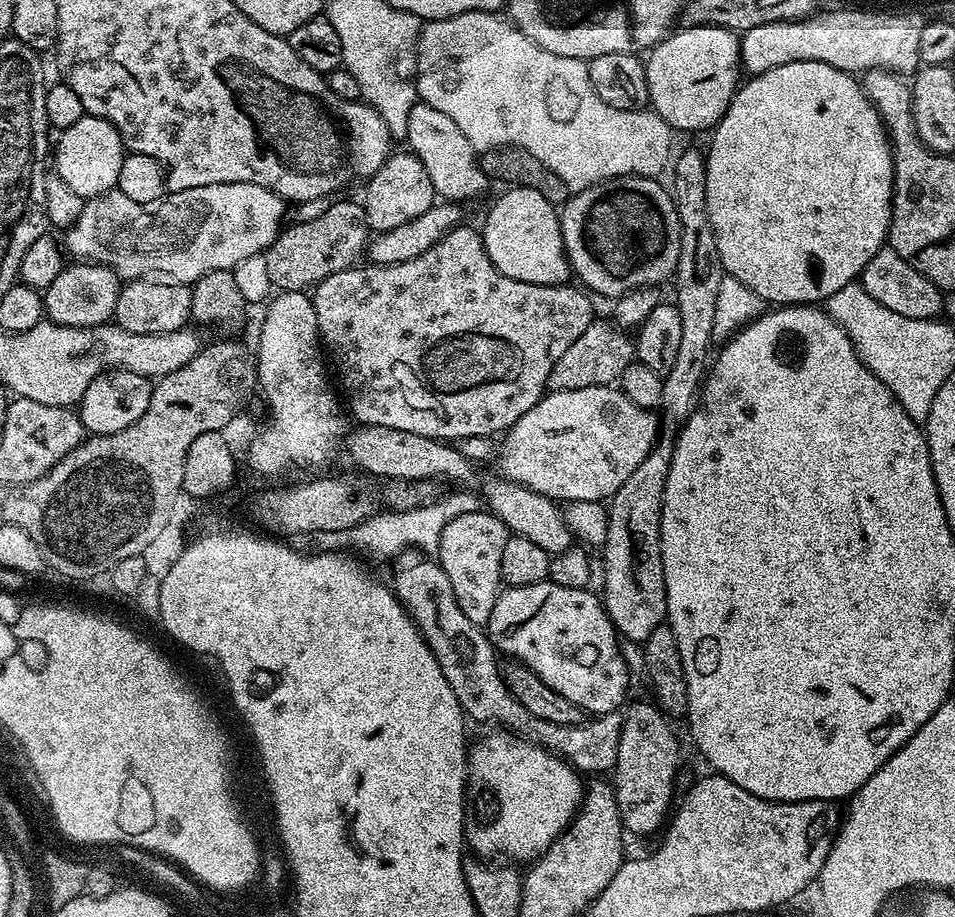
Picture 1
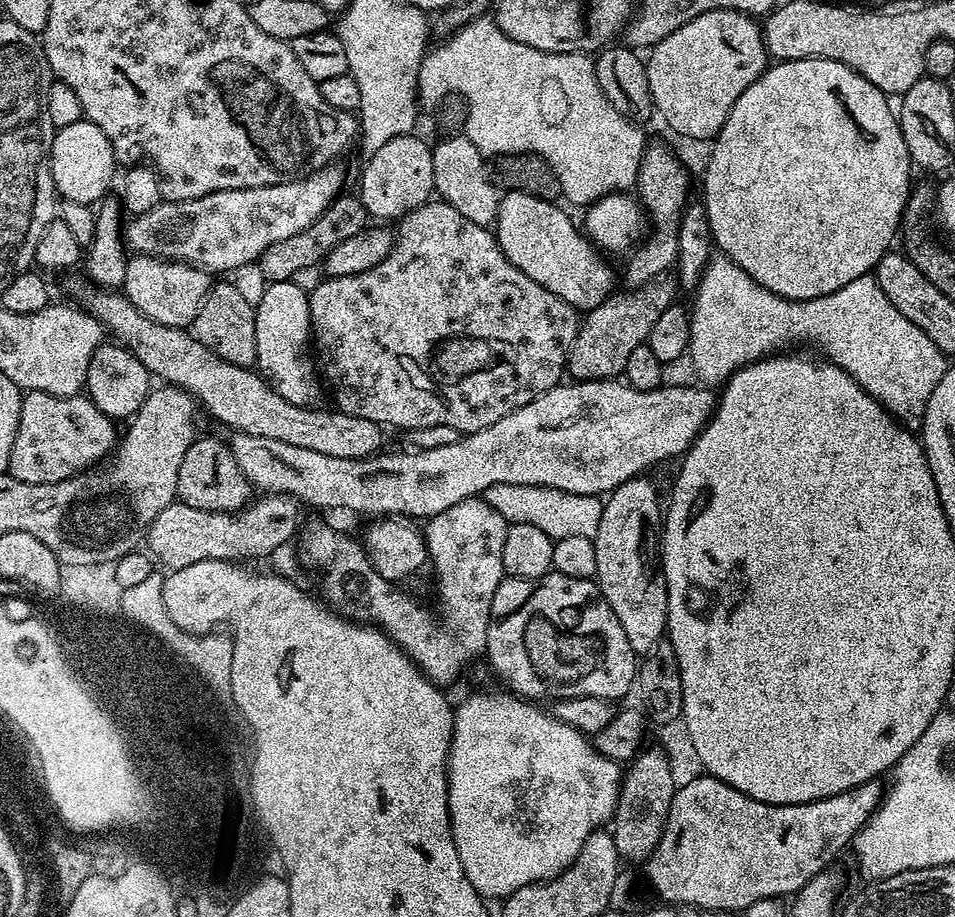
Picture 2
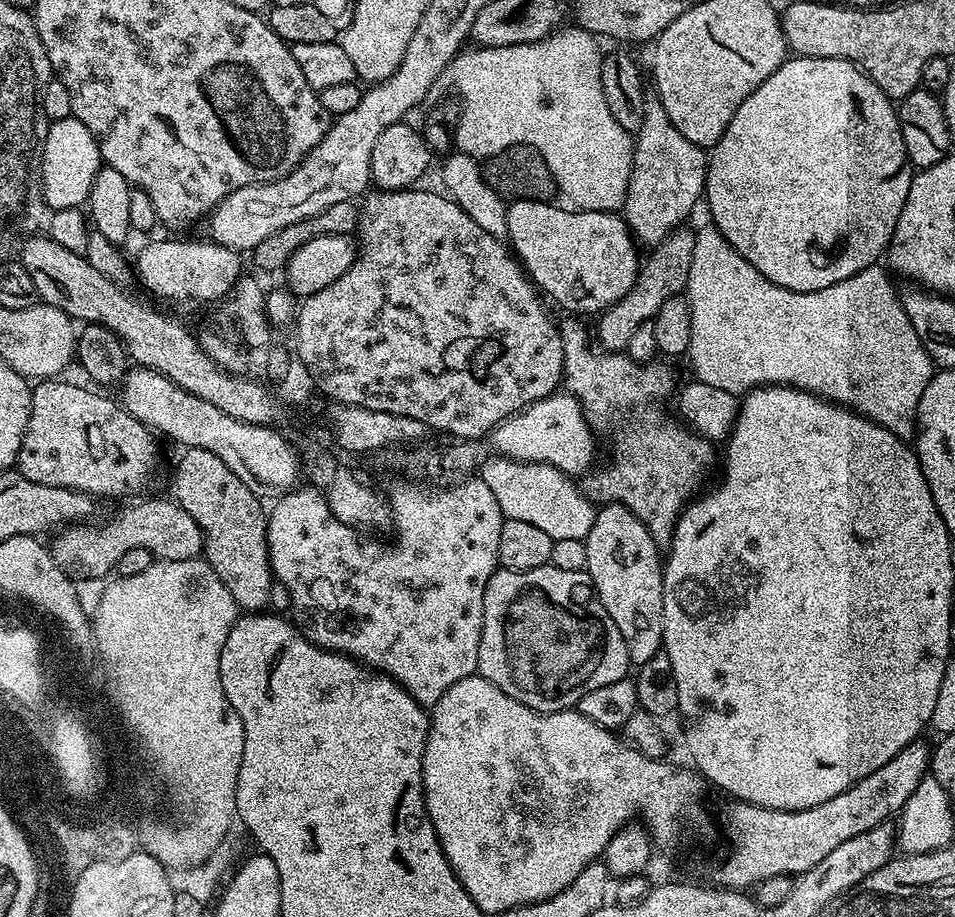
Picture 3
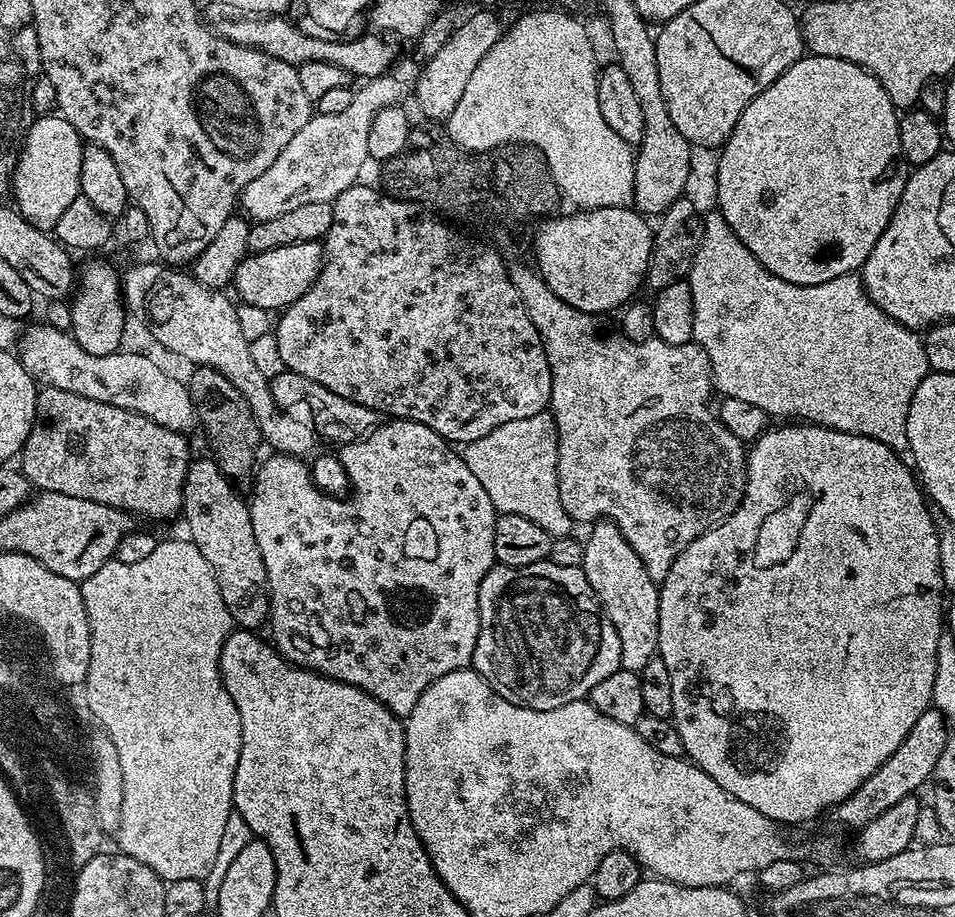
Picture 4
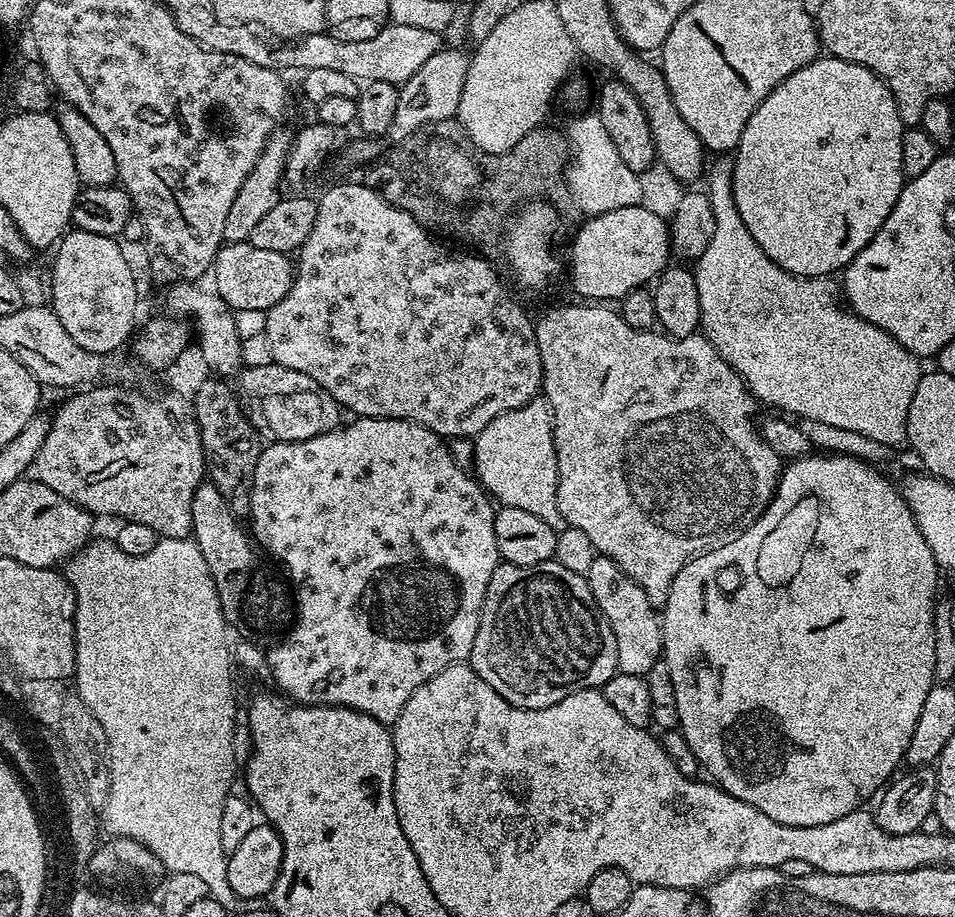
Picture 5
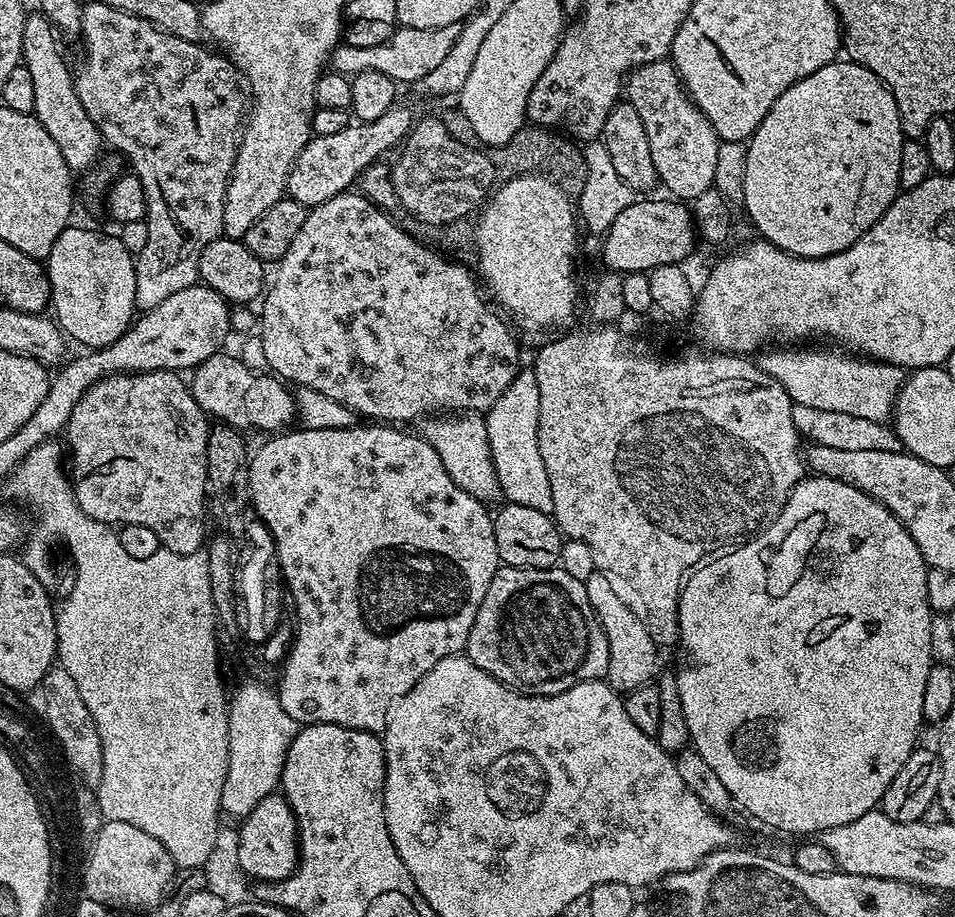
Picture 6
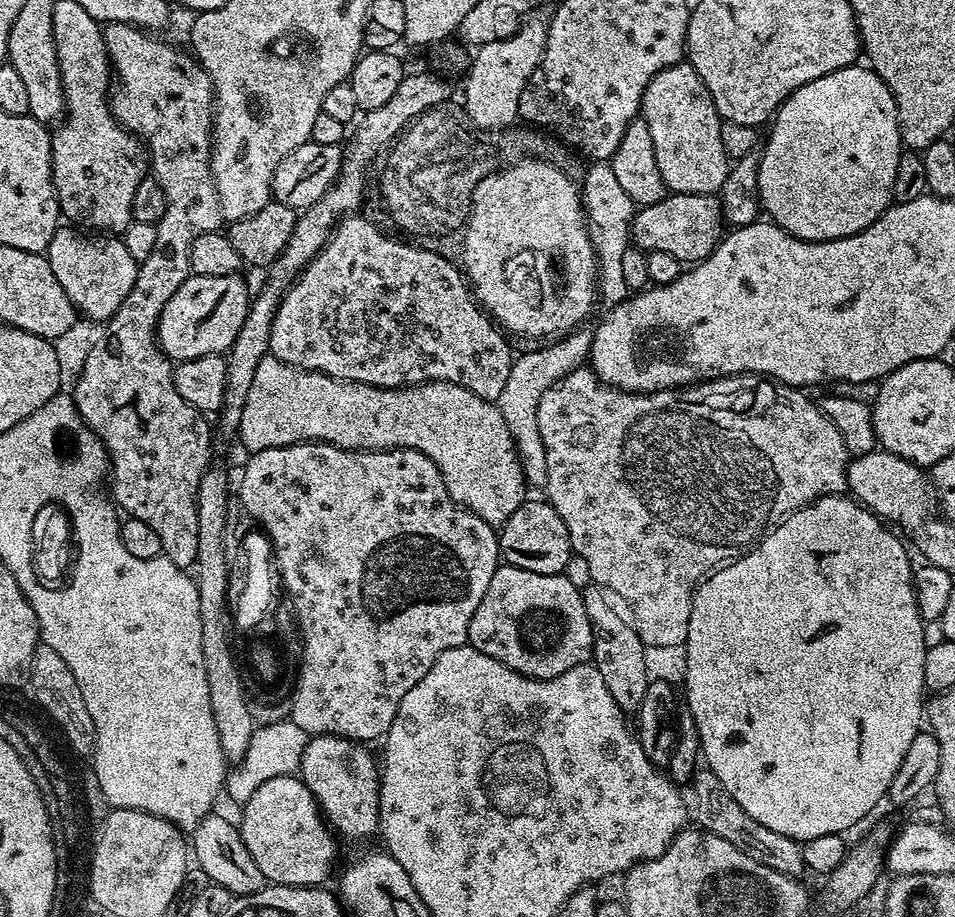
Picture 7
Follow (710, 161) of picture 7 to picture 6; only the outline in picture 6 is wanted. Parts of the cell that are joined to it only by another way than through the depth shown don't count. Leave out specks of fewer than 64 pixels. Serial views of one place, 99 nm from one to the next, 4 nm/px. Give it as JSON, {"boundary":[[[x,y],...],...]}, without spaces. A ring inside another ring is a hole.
{"boundary":[[[671,59],[640,64],[626,77],[627,103],[638,110],[646,138],[650,142],[650,154],[654,157],[656,179],[669,197],[680,202],[691,202],[698,194],[716,183],[714,170],[718,164],[718,146],[722,143],[714,126],[698,110],[692,101]]]}

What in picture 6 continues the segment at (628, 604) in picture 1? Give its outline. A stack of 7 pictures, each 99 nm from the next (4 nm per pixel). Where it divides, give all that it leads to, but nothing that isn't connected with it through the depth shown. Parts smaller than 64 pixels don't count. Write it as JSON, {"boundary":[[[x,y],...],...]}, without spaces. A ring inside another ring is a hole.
{"boundary":[[[593,572],[592,577],[584,581],[584,585],[586,598],[590,598],[590,606],[606,634],[610,650],[606,677],[608,685],[623,694],[643,684],[653,683],[658,672],[658,667],[656,668],[658,645],[654,642],[654,638],[650,638],[650,630],[646,630],[646,626],[638,622],[638,614],[634,614],[634,610],[630,610],[630,606],[626,606],[626,602],[622,602],[618,594],[614,594],[614,586],[610,586],[610,581],[603,574]]]}

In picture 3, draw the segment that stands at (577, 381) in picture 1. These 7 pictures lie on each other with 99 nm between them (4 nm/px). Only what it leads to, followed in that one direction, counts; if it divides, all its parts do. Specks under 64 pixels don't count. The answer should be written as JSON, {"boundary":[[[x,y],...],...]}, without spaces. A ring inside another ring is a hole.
{"boundary":[[[688,226],[675,228],[662,242],[651,247],[649,256],[643,257],[640,270],[636,274],[634,286],[626,290],[626,294],[618,302],[614,302],[603,312],[599,313],[594,328],[594,336],[598,341],[599,347],[606,352],[624,352],[630,342],[630,334],[640,324],[646,324],[658,314],[666,302],[666,298],[674,298],[681,295],[687,289],[688,279],[690,278],[690,261],[694,259],[694,238],[695,231]]]}

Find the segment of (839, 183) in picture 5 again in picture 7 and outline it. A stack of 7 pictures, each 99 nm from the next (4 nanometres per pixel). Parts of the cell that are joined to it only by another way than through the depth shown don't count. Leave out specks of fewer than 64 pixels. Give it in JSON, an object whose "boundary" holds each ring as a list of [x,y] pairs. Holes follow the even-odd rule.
{"boundary":[[[853,66],[834,70],[822,78],[814,78],[814,82],[806,82],[806,86],[794,90],[784,99],[784,103],[777,110],[770,127],[767,129],[767,131],[769,130],[768,141],[765,142],[764,146],[762,145],[758,168],[760,206],[771,223],[778,225],[782,230],[786,230],[799,240],[841,240],[847,236],[864,232],[893,203],[894,174],[898,174],[898,162],[902,151],[898,110],[886,82],[882,82],[882,78],[877,72],[872,71],[871,67],[860,67]]]}

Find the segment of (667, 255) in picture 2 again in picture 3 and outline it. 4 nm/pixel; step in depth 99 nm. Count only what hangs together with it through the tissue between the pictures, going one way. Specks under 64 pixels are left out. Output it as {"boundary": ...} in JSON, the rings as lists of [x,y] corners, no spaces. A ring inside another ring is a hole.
{"boundary":[[[645,91],[644,101],[646,110],[642,114],[642,126],[634,134],[632,173],[622,215],[624,221],[628,223],[633,237],[641,245],[653,246],[662,242],[662,238],[666,238],[675,228],[681,227],[687,221],[684,219],[695,210],[696,203],[701,203],[708,173],[708,156],[705,149],[699,148],[697,144],[692,144],[690,138],[686,138],[682,134],[682,130],[678,130],[678,126],[674,126],[674,122],[670,122],[670,114],[666,114],[655,91]]]}

